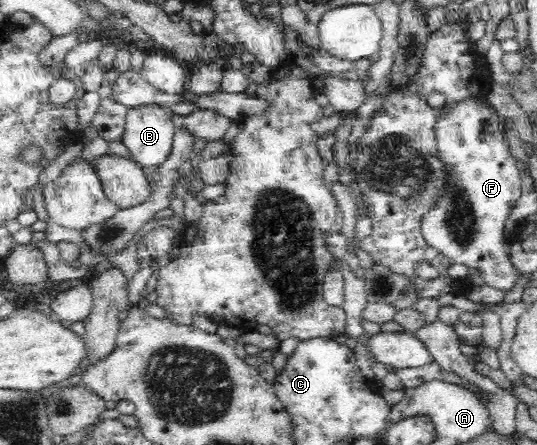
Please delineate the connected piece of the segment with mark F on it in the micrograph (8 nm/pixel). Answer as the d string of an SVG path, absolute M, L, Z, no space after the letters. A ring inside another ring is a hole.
M474 101L462 102L460 105L454 106L453 108L446 107L437 123L436 131L442 160L444 163L448 163L447 170L452 171L452 183L448 183L447 190L444 190L443 197L439 199L440 207L436 207L434 211L428 213L428 215L424 217L424 238L426 238L430 246L434 247L438 252L450 259L452 264L465 264L470 269L477 268L481 270L481 282L498 291L508 292L516 284L517 271L511 264L509 246L505 246L503 224L508 218L508 213L512 210L513 204L516 203L518 188L520 187L520 182L518 181L520 179L520 174L516 173L516 162L512 161L512 158L509 157L511 154L510 150L508 150L509 146L507 140L502 138L502 134L500 134L500 130L498 130L498 120L490 114L488 106L480 106L480 102Z

